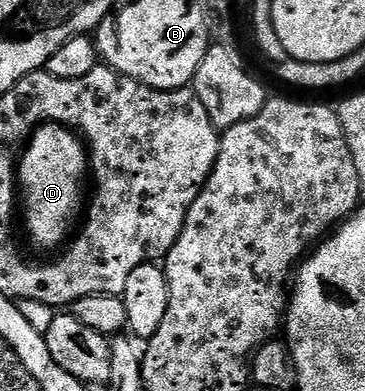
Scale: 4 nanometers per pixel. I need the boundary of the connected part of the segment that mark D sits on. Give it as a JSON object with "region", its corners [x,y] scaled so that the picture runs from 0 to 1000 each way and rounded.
{"region":[[[121,315],[99,330],[52,412],[47,488],[58,501],[58,560],[63,550],[74,591],[101,629],[170,634],[186,619],[208,578],[205,558],[214,550],[219,558],[233,519],[227,445],[236,450],[241,437],[244,389],[208,338],[162,315]]]}

